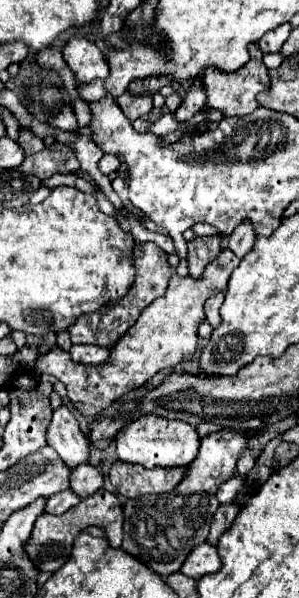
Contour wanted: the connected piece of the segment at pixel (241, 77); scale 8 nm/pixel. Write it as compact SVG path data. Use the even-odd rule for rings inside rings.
M251 44L249 52L251 52L251 60L235 72L223 72L213 66L205 68L205 72L203 72L203 84L207 90L207 106L223 112L223 116L251 114L253 110L259 108L257 94L261 94L263 90L269 88L269 76L267 76L267 68L265 68L263 60L261 60L263 58L261 48L257 44Z

